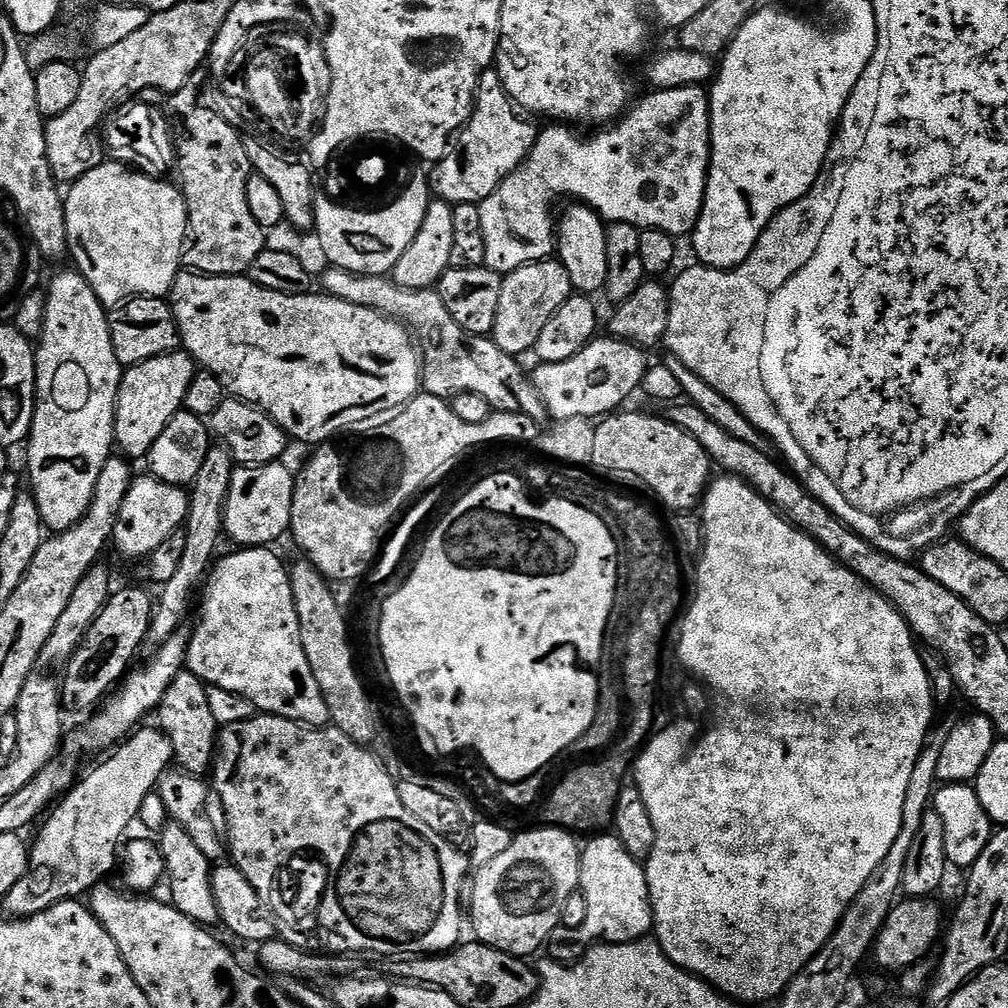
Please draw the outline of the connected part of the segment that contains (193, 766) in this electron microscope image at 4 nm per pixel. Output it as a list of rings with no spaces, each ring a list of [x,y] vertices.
[[[187,670],[182,671],[170,684],[170,690],[164,695],[158,709],[158,727],[170,738],[170,744],[174,746],[175,763],[190,776],[203,777],[211,773],[216,758],[218,721],[216,712],[210,710],[208,689],[209,685],[199,680],[195,674]]]

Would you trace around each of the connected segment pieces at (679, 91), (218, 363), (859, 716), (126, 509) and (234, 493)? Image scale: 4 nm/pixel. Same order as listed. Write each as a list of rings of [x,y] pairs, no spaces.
[[[700,86],[662,88],[649,93],[645,100],[637,102],[636,108],[635,104],[629,107],[611,126],[593,131],[596,132],[593,136],[579,136],[568,126],[548,126],[552,128],[537,135],[527,160],[501,182],[490,198],[479,204],[486,238],[485,268],[507,274],[530,262],[549,259],[558,248],[558,220],[552,217],[552,207],[567,196],[594,209],[605,222],[632,224],[641,230],[657,228],[677,238],[687,237],[696,229],[708,185],[708,164],[712,160],[709,93]]]
[[[191,270],[181,271],[177,276],[170,293],[172,313],[176,319],[176,329],[180,331],[180,344],[197,365],[205,372],[213,372],[222,382],[222,386],[235,399],[244,400],[261,408],[277,426],[283,428],[293,441],[301,440],[304,444],[319,446],[341,434],[347,433],[356,425],[375,420],[378,416],[391,414],[402,407],[408,400],[413,400],[422,388],[422,357],[413,333],[399,320],[394,320],[366,306],[354,306],[354,302],[342,302],[327,294],[278,294],[278,290],[266,290],[258,286],[247,275],[238,276],[206,276]]]
[[[717,475],[704,493],[703,508],[704,550],[695,565],[696,597],[683,613],[688,622],[688,628],[684,628],[684,660],[688,660],[696,672],[712,676],[728,696],[735,698],[740,708],[735,708],[724,728],[712,732],[712,736],[704,740],[704,748],[692,752],[688,760],[684,760],[682,750],[676,748],[674,734],[668,736],[667,742],[656,740],[656,744],[648,748],[648,756],[640,760],[640,788],[643,788],[644,800],[648,800],[648,808],[652,808],[652,820],[656,820],[654,850],[648,855],[652,861],[648,893],[652,899],[655,939],[679,968],[699,976],[733,1001],[764,1004],[783,996],[789,982],[819,954],[822,946],[826,946],[862,886],[870,882],[870,874],[874,874],[886,854],[890,854],[890,846],[894,846],[894,838],[898,838],[902,830],[906,786],[910,786],[910,774],[914,774],[924,741],[934,727],[932,715],[938,711],[938,705],[912,629],[884,595],[784,519],[745,480]]]
[[[145,474],[144,477],[133,479],[130,486],[130,494],[126,494],[126,502],[122,502],[122,510],[118,514],[118,526],[114,526],[114,548],[117,548],[128,560],[143,561],[151,552],[158,550],[170,534],[181,531],[182,525],[188,518],[188,498],[189,493],[179,484],[167,484],[156,479],[151,474]]]
[[[277,462],[274,464],[262,464],[259,466],[240,466],[232,473],[232,481],[230,482],[230,494],[226,498],[226,506],[224,507],[224,531],[227,539],[232,539],[236,546],[243,546],[245,548],[262,548],[265,546],[275,545],[275,540],[280,540],[291,529],[292,526],[292,503],[294,502],[294,486],[296,485],[296,476],[294,472],[284,465],[284,462]]]

